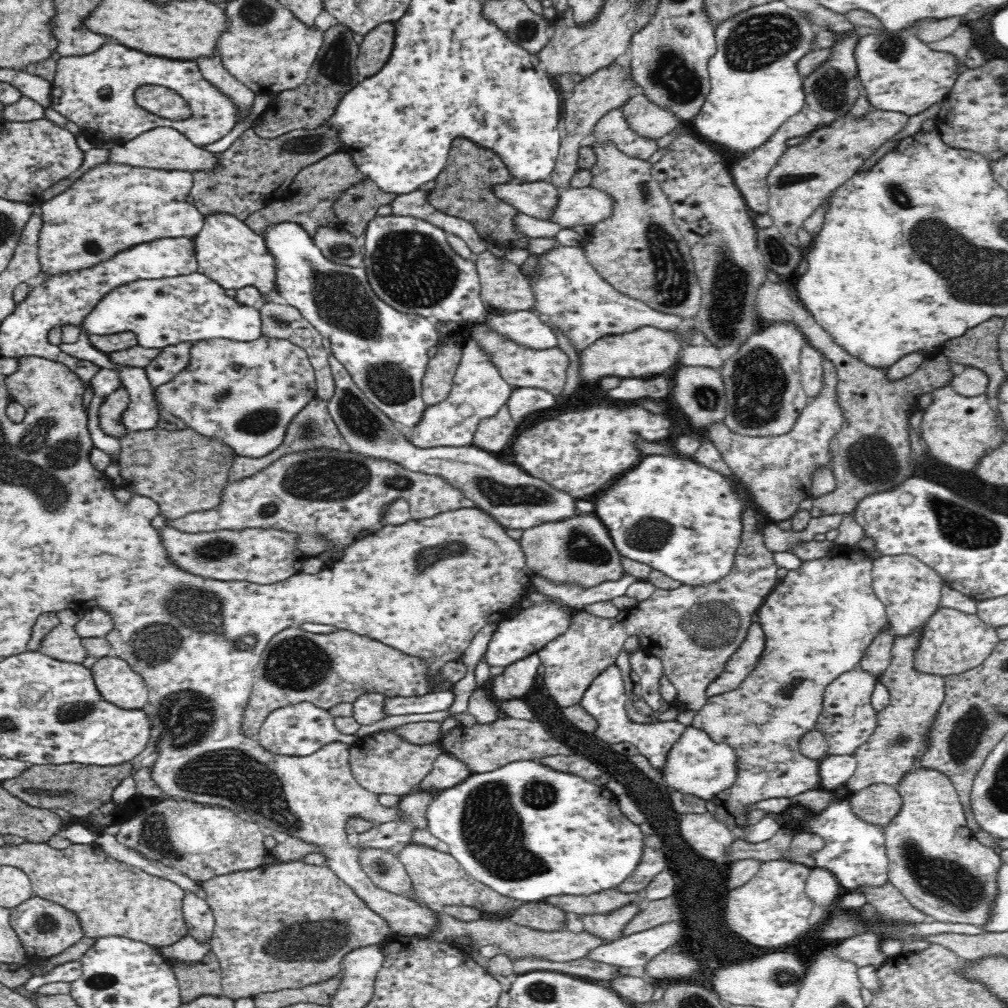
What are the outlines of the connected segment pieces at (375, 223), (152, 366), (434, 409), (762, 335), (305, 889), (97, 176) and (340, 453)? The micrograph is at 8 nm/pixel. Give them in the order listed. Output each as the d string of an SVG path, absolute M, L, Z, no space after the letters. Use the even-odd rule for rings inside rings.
M390 214L389 216L376 216L366 226L364 232L365 242L363 244L363 264L364 269L369 279L371 287L374 292L388 305L394 307L394 309L402 311L406 314L417 314L423 316L424 318L431 319L434 321L452 321L452 322L468 322L470 324L477 324L485 322L487 318L487 310L480 299L480 275L478 274L474 259L464 259L462 258L451 246L445 237L446 233L432 223L426 222L420 218L412 216L396 216Z
M180 342L160 350L160 353L145 368L153 387L171 381L190 360L190 351L194 343Z
M469 337L448 396L442 402L425 406L422 418L410 429L407 439L422 449L434 446L470 446L480 420L494 416L507 404L511 394L512 387L502 378L489 356L480 351L476 340Z
M764 322L747 342L724 362L720 368L727 398L726 416L723 423L742 436L773 437L792 430L796 419L809 403L809 396L801 383L800 354L808 346L808 340L791 322Z
M301 860L279 862L277 865L267 862L254 870L240 870L215 876L200 885L206 892L205 901L214 915L215 924L210 948L218 957L221 966L223 996L232 1000L328 980L342 972L341 962L348 952L361 946L382 944L392 935L387 922L379 914L371 911L368 905L326 865L314 866ZM260 952L276 958L278 962L275 990L264 990L262 986L254 984L242 984L246 982L244 968L254 966L254 962L258 964Z
M117 162L90 168L65 191L38 204L42 214L37 252L41 275L90 268L122 250L160 238L194 237L205 216L186 202L192 187L190 171L138 168Z
M310 449L285 454L260 472L238 482L228 481L224 486L224 496L220 498L220 504L216 508L192 512L182 518L168 519L166 523L180 532L188 533L246 528L272 528L292 532L297 534L298 551L304 552L304 555L310 558L317 557L334 546L348 548L353 542L378 532L384 526L382 508L396 499L408 501L411 506L411 518L416 520L459 508L476 507L473 500L464 497L460 489L456 489L442 476L412 472L395 462L368 458L346 449Z

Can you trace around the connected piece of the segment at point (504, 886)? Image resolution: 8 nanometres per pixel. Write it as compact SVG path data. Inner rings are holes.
M534 759L511 762L492 772L471 773L464 782L439 792L437 797L428 805L425 817L428 821L428 832L448 845L449 853L473 880L489 886L498 894L526 903L546 902L546 898L560 896L560 894L596 894L602 890L616 889L640 864L642 850L648 842L647 837L640 832L640 826L632 824L624 816L619 807L618 796L614 795L605 785L588 782L580 775L570 774L568 771L556 771Z

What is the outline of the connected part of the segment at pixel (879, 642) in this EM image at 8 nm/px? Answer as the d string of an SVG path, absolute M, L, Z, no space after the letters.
M891 627L880 631L870 646L867 646L858 668L880 677L890 664L891 650L896 637Z

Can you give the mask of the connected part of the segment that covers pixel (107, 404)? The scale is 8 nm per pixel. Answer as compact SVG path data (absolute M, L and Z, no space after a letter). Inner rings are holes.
M119 387L103 398L98 407L99 425L104 433L113 437L123 437L127 432L121 426L121 414L127 409L129 394L124 387Z

